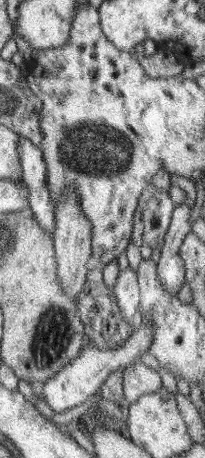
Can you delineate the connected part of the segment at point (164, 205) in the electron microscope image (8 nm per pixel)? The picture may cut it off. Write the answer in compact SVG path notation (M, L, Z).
M154 183L144 189L138 199L132 229L132 242L136 246L148 244L152 249L164 244L165 234L171 224L174 202L168 192L162 192Z

